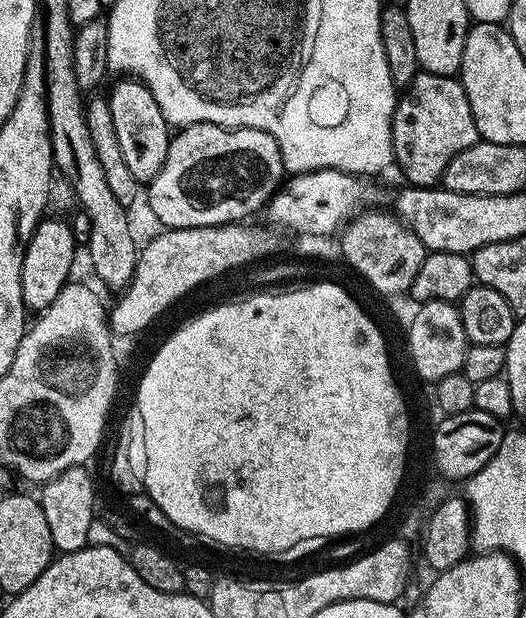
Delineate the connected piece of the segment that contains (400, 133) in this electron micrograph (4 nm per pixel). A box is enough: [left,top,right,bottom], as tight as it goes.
[391,71,480,187]

